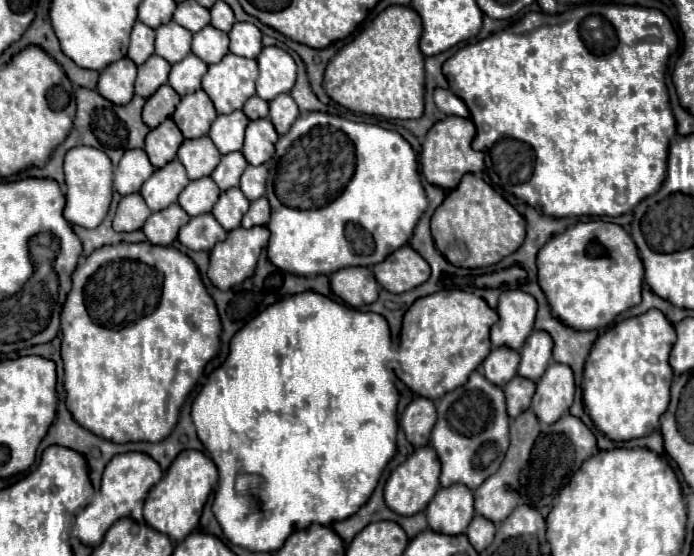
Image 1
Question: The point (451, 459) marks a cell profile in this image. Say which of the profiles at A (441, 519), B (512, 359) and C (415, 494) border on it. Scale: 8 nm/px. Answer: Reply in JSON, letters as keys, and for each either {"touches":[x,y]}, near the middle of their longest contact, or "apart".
{"A":{"touches":[458,483]},"B":{"touches":[488,379]},"C":{"touches":[439,462]}}

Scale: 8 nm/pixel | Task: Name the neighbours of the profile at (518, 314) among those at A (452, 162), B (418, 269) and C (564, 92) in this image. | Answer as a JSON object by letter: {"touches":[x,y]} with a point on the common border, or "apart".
{"A":"apart","B":"apart","C":"apart"}

